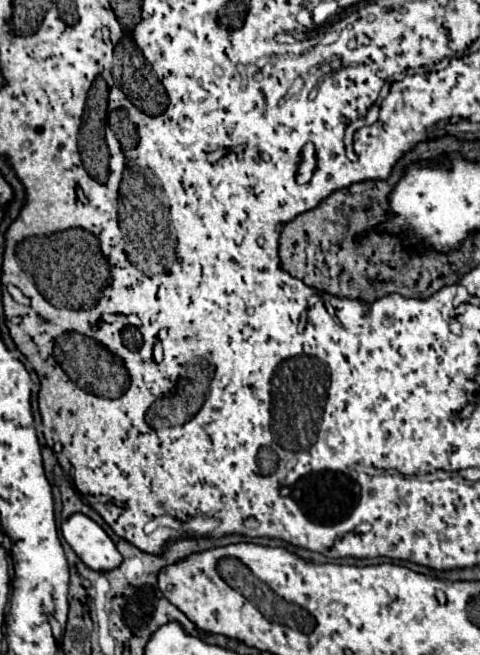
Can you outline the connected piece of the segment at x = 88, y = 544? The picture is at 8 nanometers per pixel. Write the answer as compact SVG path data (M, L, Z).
M73 513L63 525L61 533L79 559L95 571L111 571L119 567L121 553L117 551L105 529L83 513Z

